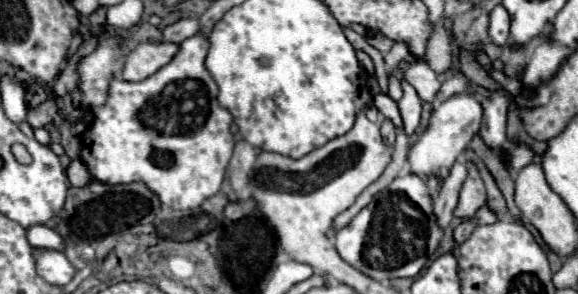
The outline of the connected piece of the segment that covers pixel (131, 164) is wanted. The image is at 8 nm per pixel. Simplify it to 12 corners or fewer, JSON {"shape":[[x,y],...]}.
{"shape":[[184,40],[114,80],[80,134],[92,180],[172,210],[220,190],[232,116]]}

